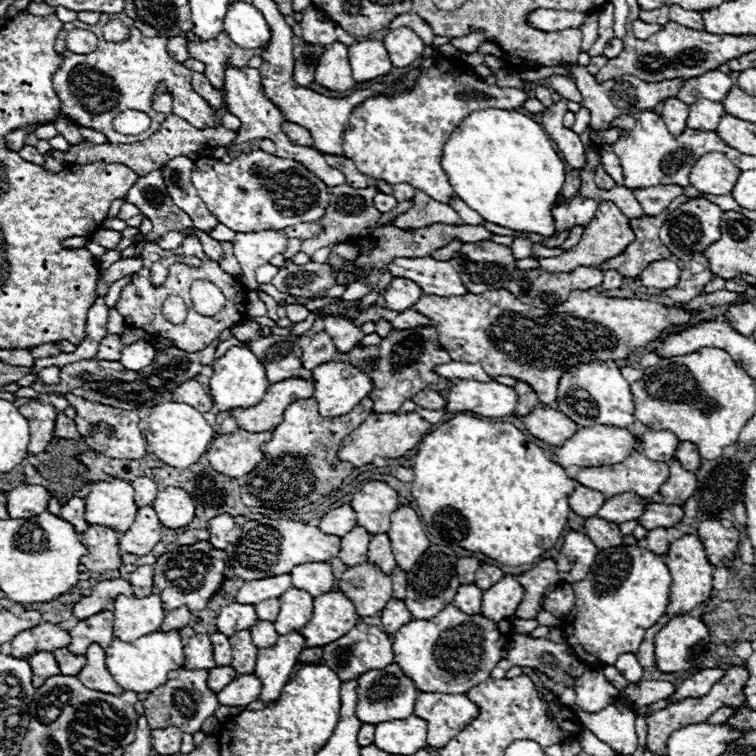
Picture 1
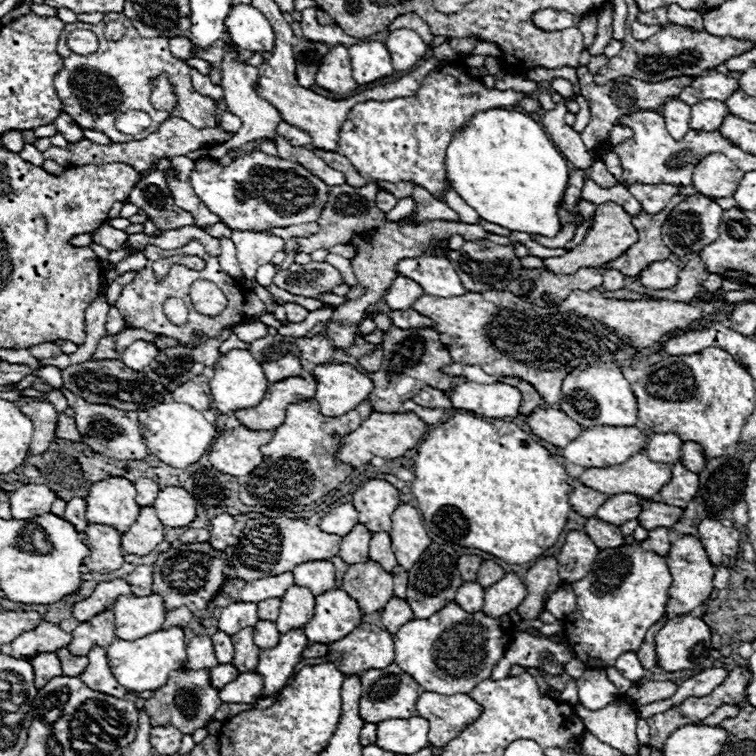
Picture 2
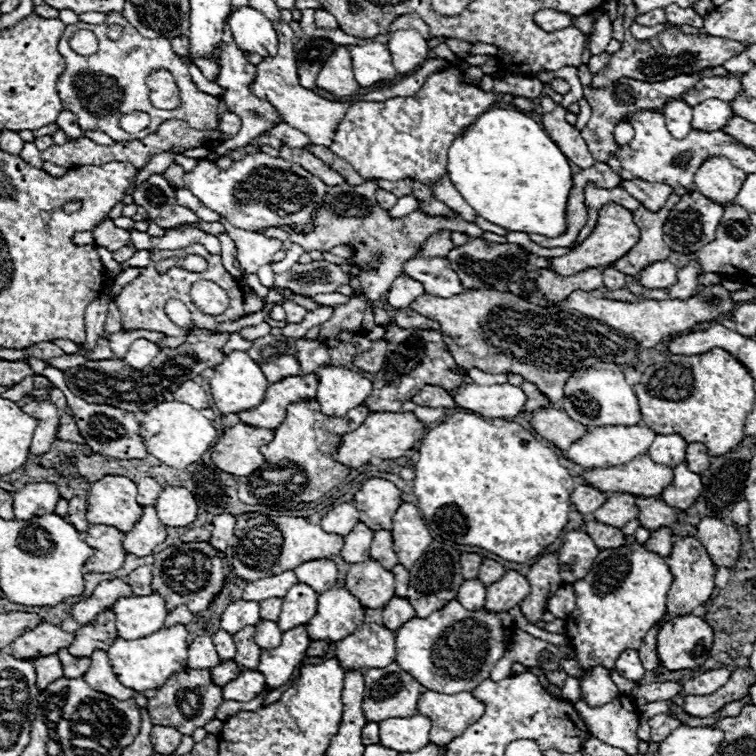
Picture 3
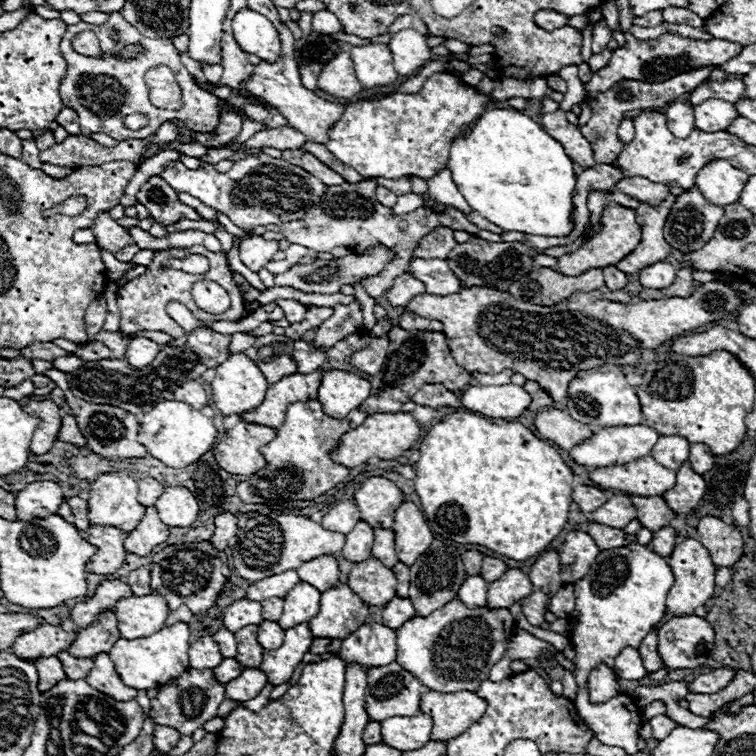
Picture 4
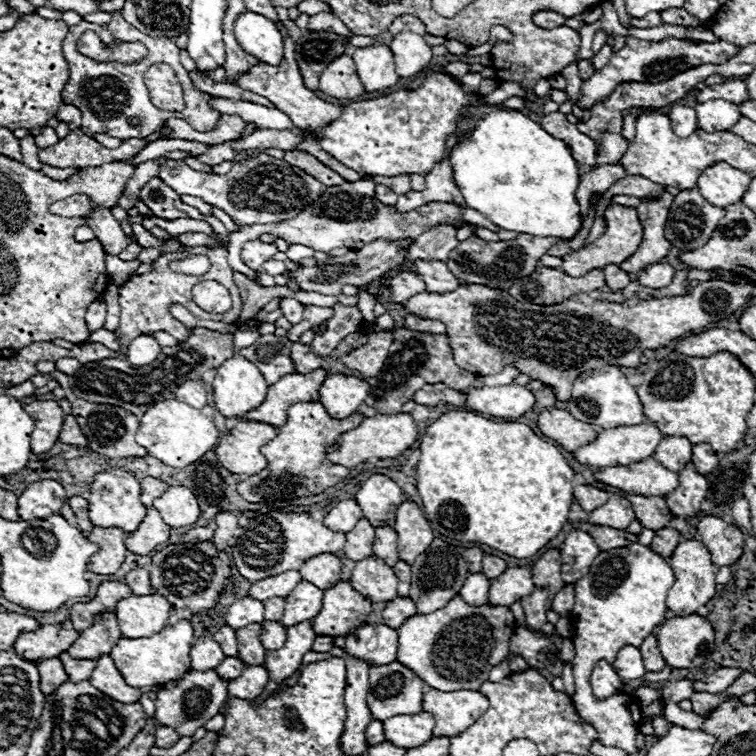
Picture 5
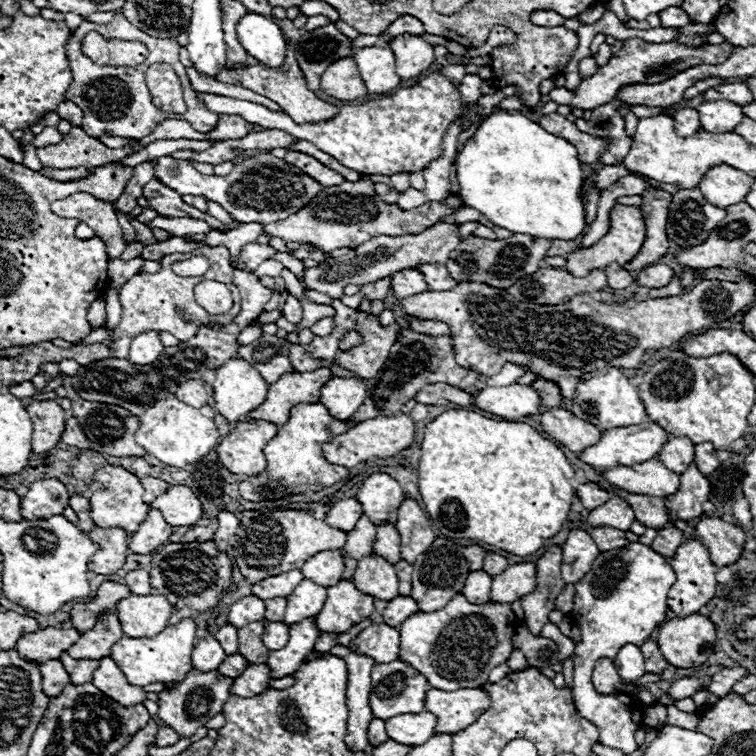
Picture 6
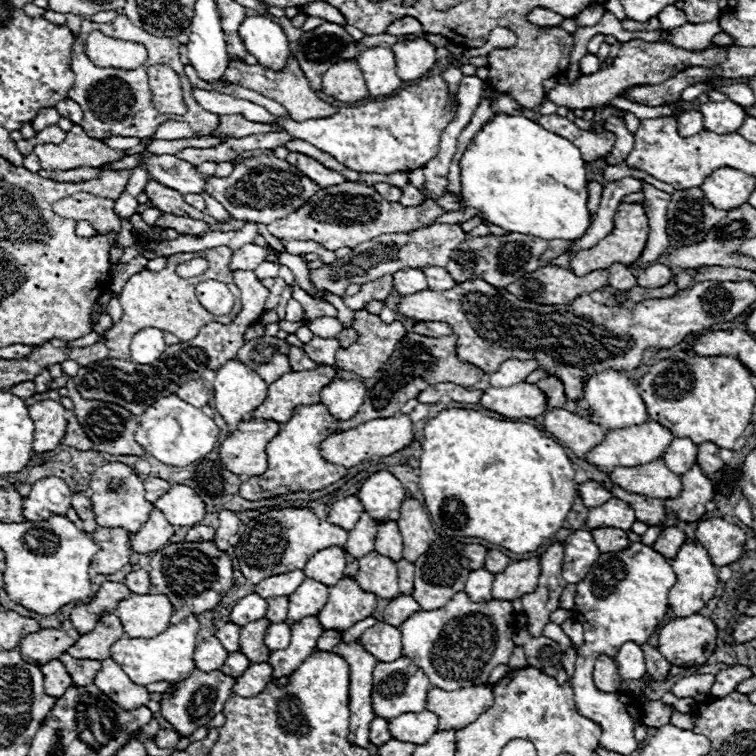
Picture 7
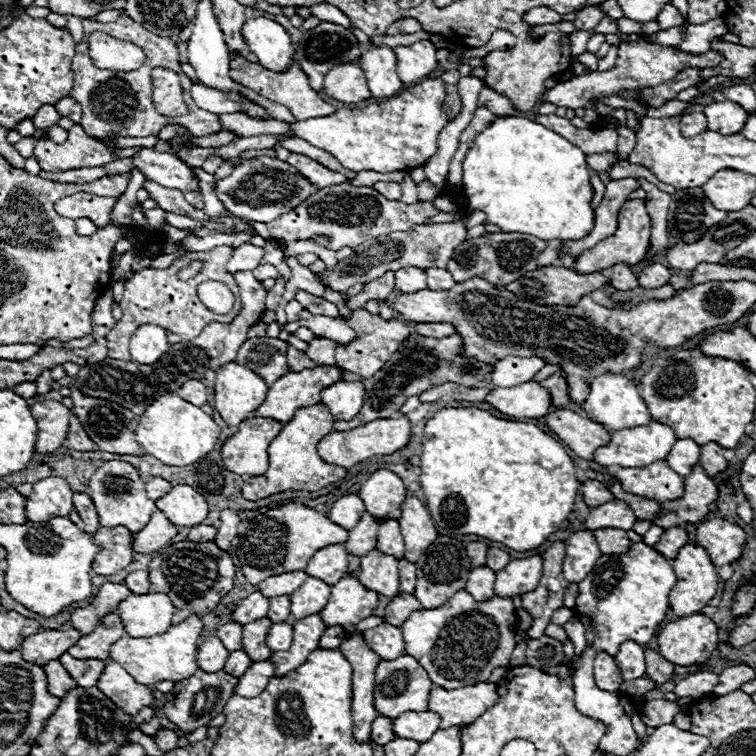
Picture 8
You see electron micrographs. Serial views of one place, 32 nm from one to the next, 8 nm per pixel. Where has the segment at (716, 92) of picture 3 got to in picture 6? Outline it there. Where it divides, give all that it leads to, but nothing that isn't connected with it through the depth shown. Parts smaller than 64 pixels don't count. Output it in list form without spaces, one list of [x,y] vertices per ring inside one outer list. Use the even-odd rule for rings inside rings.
[[[728,82],[728,84],[718,84],[710,90],[706,90],[704,100],[730,100],[740,106],[752,102],[752,94],[744,82]]]

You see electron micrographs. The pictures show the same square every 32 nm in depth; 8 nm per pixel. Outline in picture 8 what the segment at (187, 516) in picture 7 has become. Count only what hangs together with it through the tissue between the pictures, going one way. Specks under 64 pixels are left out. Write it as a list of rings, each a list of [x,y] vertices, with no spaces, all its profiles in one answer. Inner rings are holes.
[[[186,484],[172,486],[168,494],[156,500],[156,506],[168,516],[174,526],[192,528],[200,524],[208,514],[208,504],[204,502],[204,498],[200,498],[200,494]]]

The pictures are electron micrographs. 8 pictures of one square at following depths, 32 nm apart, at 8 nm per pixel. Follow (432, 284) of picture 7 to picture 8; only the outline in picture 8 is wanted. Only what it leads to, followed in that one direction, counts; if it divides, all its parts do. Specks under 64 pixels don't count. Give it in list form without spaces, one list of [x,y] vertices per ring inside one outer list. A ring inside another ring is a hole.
[[[426,268],[424,272],[428,276],[428,288],[432,288],[432,290],[448,290],[448,288],[456,286],[452,274],[448,274],[448,270],[444,270],[444,268]]]

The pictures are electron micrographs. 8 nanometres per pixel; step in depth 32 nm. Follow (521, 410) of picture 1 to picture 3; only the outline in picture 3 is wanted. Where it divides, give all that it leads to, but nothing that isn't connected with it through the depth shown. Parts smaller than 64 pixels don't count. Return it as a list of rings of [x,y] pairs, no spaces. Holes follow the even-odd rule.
[[[522,382],[520,388],[524,390],[526,394],[526,404],[524,404],[524,410],[522,412],[534,412],[534,410],[540,410],[540,406],[548,406],[550,402],[544,398],[544,394],[538,392],[538,388],[530,382]]]

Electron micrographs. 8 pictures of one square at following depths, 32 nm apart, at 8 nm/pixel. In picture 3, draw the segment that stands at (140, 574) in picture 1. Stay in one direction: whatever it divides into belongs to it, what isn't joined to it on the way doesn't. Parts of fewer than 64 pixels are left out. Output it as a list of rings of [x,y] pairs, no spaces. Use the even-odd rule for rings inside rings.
[[[150,566],[136,568],[124,580],[132,586],[134,596],[148,596],[148,594],[152,594],[152,588],[150,588],[152,586],[152,568]]]

